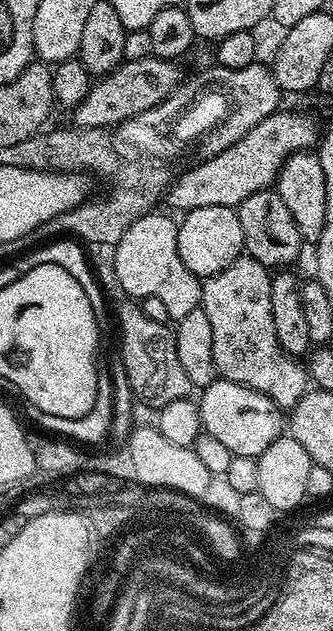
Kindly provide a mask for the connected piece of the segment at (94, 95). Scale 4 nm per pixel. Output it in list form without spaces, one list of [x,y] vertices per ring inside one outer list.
[[[160,57],[123,60],[111,73],[95,80],[91,84],[88,95],[84,95],[84,103],[72,110],[73,124],[80,128],[118,127],[132,116],[140,115],[149,108],[156,107],[162,100],[168,99],[175,88],[184,81],[181,64],[173,61],[163,61]]]

